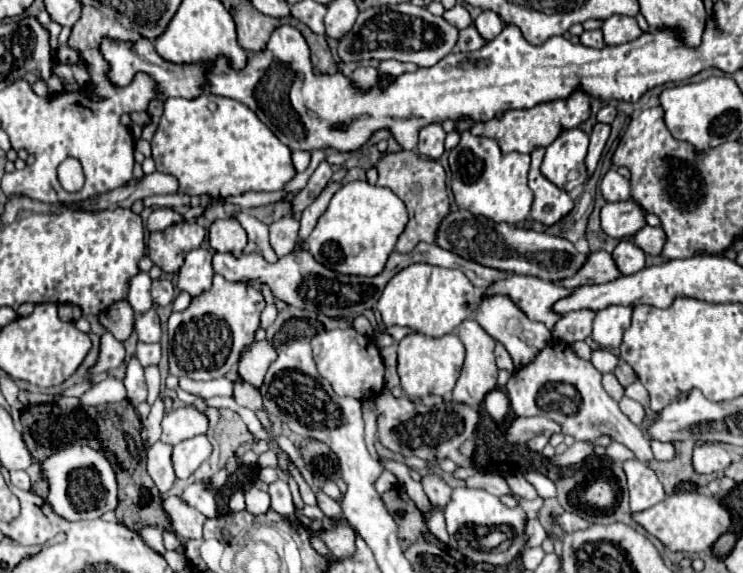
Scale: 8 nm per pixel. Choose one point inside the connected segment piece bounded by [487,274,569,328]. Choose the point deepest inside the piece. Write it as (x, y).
(535, 297)

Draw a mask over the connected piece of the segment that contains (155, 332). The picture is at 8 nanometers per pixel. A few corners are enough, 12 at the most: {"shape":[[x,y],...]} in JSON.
{"shape":[[155,308],[135,316],[141,342],[159,342],[161,324]]}

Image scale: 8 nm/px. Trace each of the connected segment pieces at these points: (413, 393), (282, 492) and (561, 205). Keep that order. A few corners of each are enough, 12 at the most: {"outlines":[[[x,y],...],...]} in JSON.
{"outlines":[[[409,334],[397,372],[411,398],[451,394],[465,360],[457,334]],[[287,482],[269,484],[271,510],[293,520],[293,498]],[[545,148],[531,152],[531,218],[553,226],[573,210],[565,190],[539,170]]]}

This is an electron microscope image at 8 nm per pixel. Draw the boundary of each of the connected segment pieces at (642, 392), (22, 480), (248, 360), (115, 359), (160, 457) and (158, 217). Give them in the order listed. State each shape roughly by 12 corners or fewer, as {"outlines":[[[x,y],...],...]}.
{"outlines":[[[641,382],[625,388],[625,396],[649,408],[649,392]],[[13,470],[11,482],[21,490],[31,488],[25,470]],[[267,340],[253,342],[241,356],[237,372],[261,388],[277,350]],[[111,332],[101,336],[97,362],[87,378],[117,368],[125,360],[123,344]],[[161,440],[147,450],[147,470],[161,494],[175,480],[173,446]],[[155,208],[147,218],[149,232],[165,230],[183,216],[171,208]]]}

